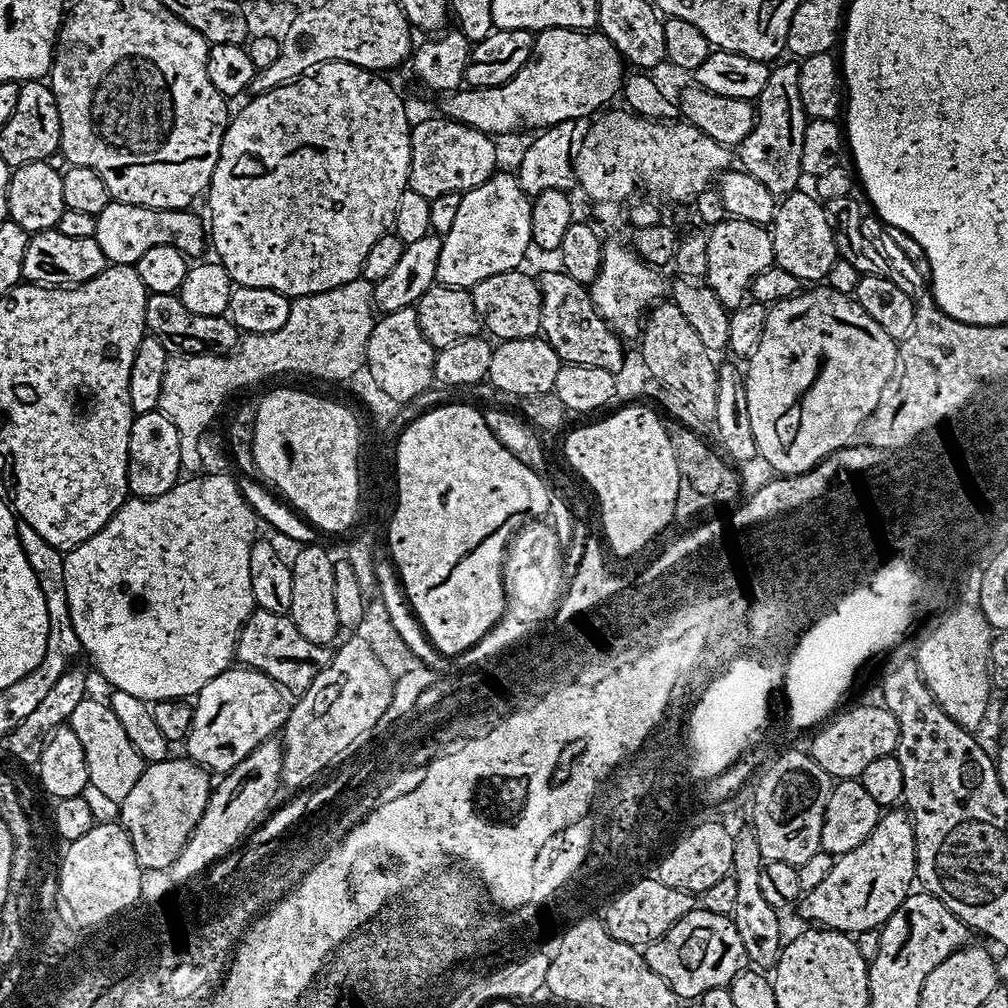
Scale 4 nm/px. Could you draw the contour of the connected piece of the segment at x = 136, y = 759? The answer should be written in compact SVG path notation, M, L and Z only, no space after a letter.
M82 701L72 715L70 727L78 734L78 742L82 742L82 750L86 750L86 766L88 767L88 782L97 788L108 800L119 802L130 794L134 782L138 782L146 764L131 744L126 734L120 731L118 718L112 713L109 705L102 702Z

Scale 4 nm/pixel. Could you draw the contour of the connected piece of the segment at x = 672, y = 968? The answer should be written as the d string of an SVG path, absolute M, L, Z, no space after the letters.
M699 906L693 907L692 911L681 920L674 922L674 926L670 926L670 930L666 930L664 936L660 936L647 945L643 949L642 955L644 961L650 966L650 970L654 970L654 974L658 974L658 978L665 980L670 986L670 990L674 990L674 994L684 1002L692 999L695 1001L704 996L706 990L728 987L732 983L732 979L746 968L742 938L738 938L735 924L727 915L710 913Z

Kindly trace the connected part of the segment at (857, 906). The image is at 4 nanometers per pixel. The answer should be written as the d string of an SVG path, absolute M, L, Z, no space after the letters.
M888 810L880 817L876 829L854 850L837 856L832 861L830 874L822 878L822 882L811 885L803 893L798 909L806 919L812 920L813 925L831 928L833 932L868 932L883 926L891 915L898 910L900 904L906 899L913 887L916 875L916 829L912 826L911 815L907 811Z

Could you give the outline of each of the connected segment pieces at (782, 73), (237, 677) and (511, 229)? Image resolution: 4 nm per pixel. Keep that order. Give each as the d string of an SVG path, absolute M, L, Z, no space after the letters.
M777 63L777 68L773 67L769 71L766 86L762 86L762 94L758 98L756 124L738 145L739 167L758 178L758 182L762 182L762 186L766 186L766 190L770 190L777 198L797 191L799 184L796 183L802 180L802 134L809 122L809 117L804 114L802 98L798 94L800 65L792 63Z
M229 666L222 674L206 682L206 686L202 686L202 690L194 697L192 725L186 737L187 755L205 770L216 771L216 774L228 772L238 766L242 758L249 756L263 740L273 739L283 729L286 717L284 699L286 696L280 685L275 684L266 674L243 666Z
M503 170L497 171L485 184L471 188L460 197L458 214L454 218L454 226L443 233L436 267L436 279L451 288L472 289L482 278L490 278L494 274L510 272L521 267L520 264L533 247L530 218L532 217L532 200L520 188L515 175L508 176Z

